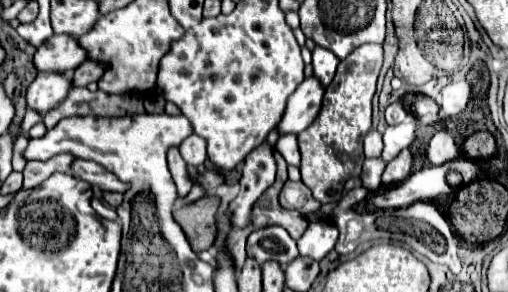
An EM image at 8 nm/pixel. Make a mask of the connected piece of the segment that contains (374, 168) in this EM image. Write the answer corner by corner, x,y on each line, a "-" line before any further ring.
374,158
374,160
366,160
368,162
368,166
366,166
366,172
368,174
364,174
364,186
362,188
370,188
370,198
372,198
372,188
378,192
378,188
380,188
380,176
382,176
382,172
384,172
384,162
380,160
380,158

